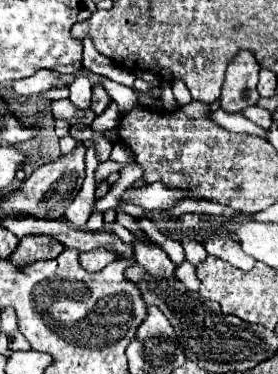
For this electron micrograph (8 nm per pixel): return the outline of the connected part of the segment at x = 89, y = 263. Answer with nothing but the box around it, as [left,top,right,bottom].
[80,249,116,273]

